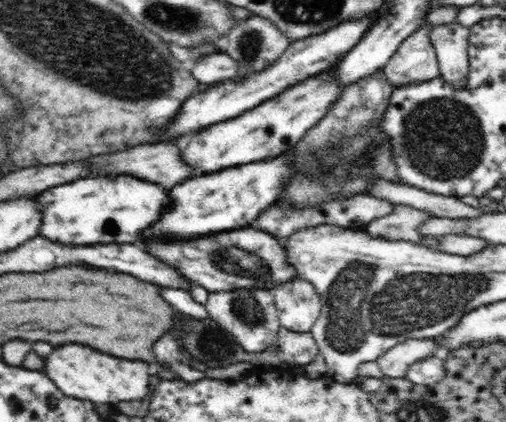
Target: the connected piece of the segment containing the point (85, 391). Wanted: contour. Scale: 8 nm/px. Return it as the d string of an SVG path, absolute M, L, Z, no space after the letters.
M64 345L46 357L46 377L58 386L67 397L93 401L95 404L113 406L120 401L137 402L146 399L151 393L150 377L154 367L144 361L128 361L94 351L84 345Z

